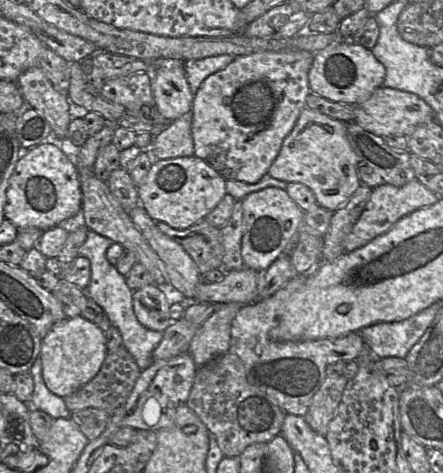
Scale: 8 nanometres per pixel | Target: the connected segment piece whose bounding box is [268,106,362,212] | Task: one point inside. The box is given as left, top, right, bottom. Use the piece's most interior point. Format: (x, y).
(317, 153)

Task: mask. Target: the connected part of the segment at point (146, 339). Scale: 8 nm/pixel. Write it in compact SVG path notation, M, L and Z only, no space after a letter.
M93 230L88 231L87 239L80 248L80 254L89 259L91 264L91 280L86 288L86 295L95 301L106 312L112 326L121 333L122 345L129 351L141 371L147 369L154 362L153 351L162 340L163 333L150 330L143 326L134 312L133 293L126 283L125 276L120 274L106 256L106 252L113 241Z

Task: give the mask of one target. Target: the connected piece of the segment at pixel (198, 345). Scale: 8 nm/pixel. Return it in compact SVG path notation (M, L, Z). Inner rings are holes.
M237 302L216 304L215 312L200 325L188 351L197 367L229 351L232 321L243 305Z

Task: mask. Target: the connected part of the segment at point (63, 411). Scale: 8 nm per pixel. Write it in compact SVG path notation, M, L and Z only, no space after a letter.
M40 354L29 371L34 380L34 390L29 402L30 408L46 412L53 419L68 419L71 411L68 410L64 398L52 393L44 382Z

